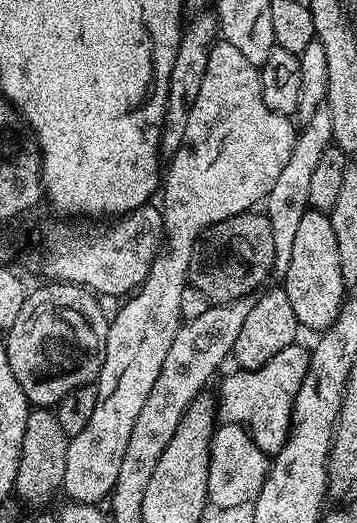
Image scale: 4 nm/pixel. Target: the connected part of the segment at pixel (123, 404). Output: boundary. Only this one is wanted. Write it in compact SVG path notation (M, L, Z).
M224 40L215 41L208 52L200 96L196 96L196 104L192 104L190 109L182 146L169 159L170 167L164 170L164 181L160 186L164 245L154 258L149 276L110 318L106 351L96 379L96 408L88 424L84 424L84 432L73 435L68 444L68 461L64 467L61 493L67 494L65 497L69 501L102 504L114 491L136 416L140 416L140 408L144 408L144 400L148 400L148 392L152 392L152 384L156 384L156 376L160 376L160 368L168 357L168 348L172 348L172 340L176 340L178 327L184 321L180 312L180 296L188 288L190 257L194 254L196 239L220 220L253 211L257 207L254 205L257 202L259 205L268 192L272 192L272 184L276 184L280 172L284 172L284 164L288 164L288 156L292 156L296 126L290 121L287 115L264 104L259 67L251 64L237 48L232 48L232 44Z

